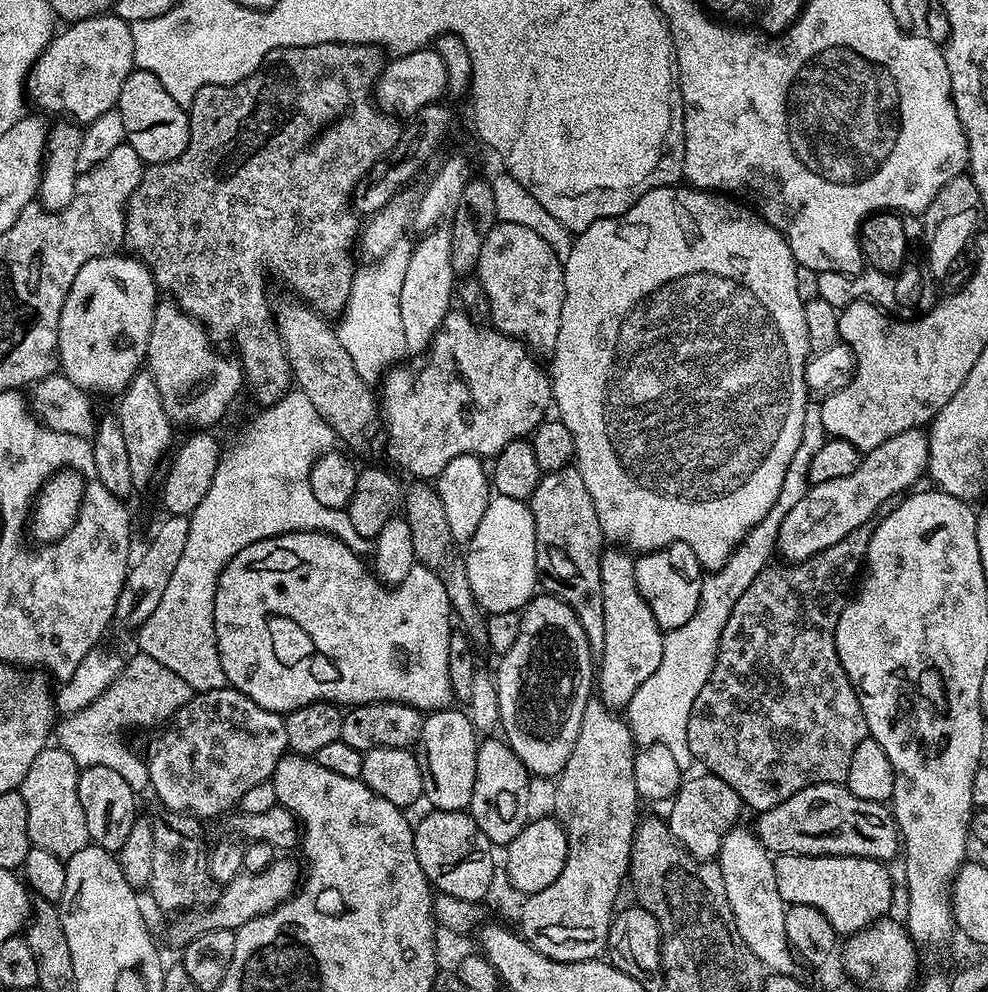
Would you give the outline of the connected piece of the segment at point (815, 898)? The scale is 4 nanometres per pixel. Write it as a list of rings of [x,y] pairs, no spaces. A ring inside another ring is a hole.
[[[789,852],[777,855],[774,860],[774,874],[778,882],[778,894],[785,905],[805,904],[814,906],[826,914],[837,934],[860,932],[874,920],[889,915],[888,907],[892,904],[892,880],[883,863],[865,856],[795,856]]]

